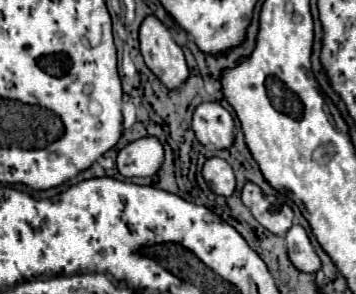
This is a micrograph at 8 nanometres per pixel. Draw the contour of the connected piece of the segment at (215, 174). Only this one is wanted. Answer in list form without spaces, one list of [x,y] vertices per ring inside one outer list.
[[[207,159],[207,163],[203,165],[203,177],[213,193],[223,197],[231,197],[235,193],[235,175],[225,159]]]

